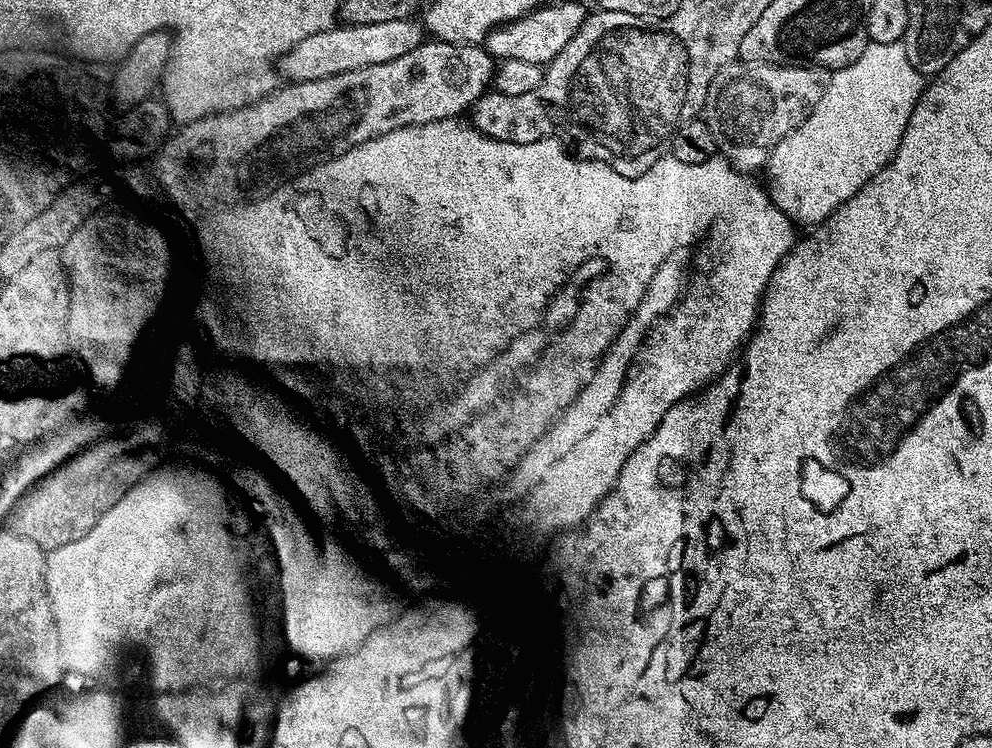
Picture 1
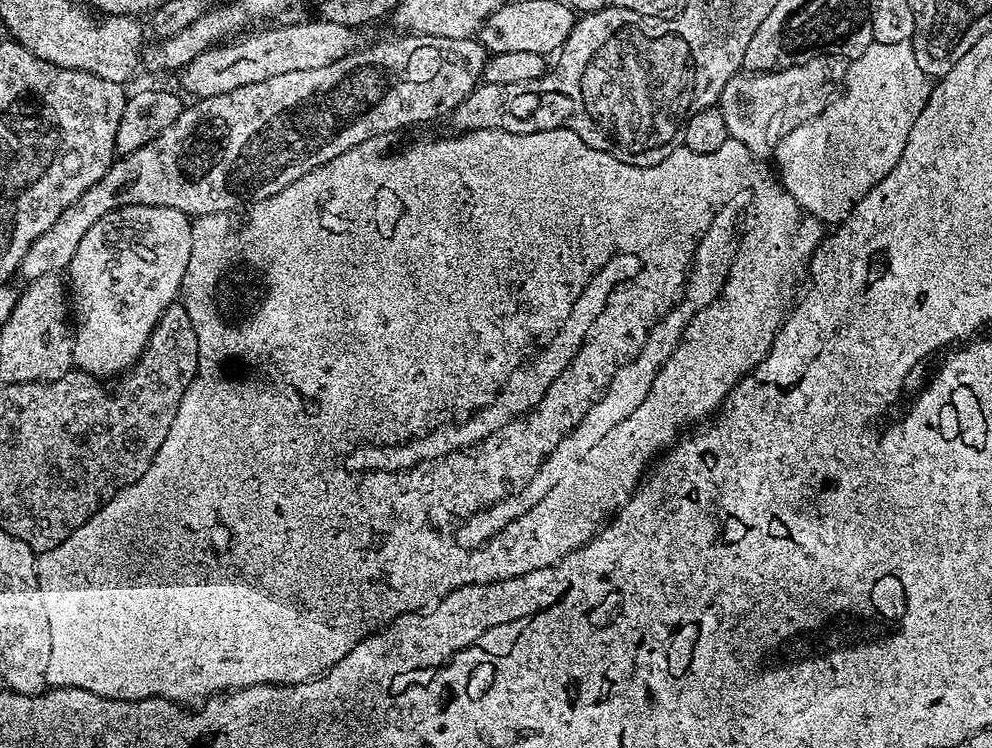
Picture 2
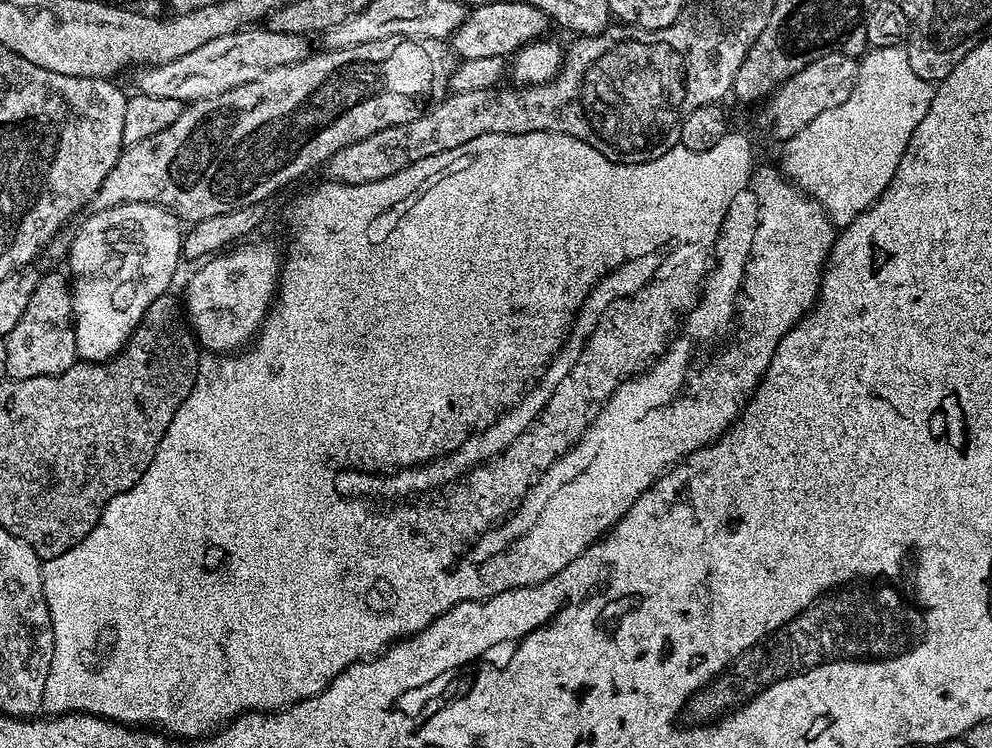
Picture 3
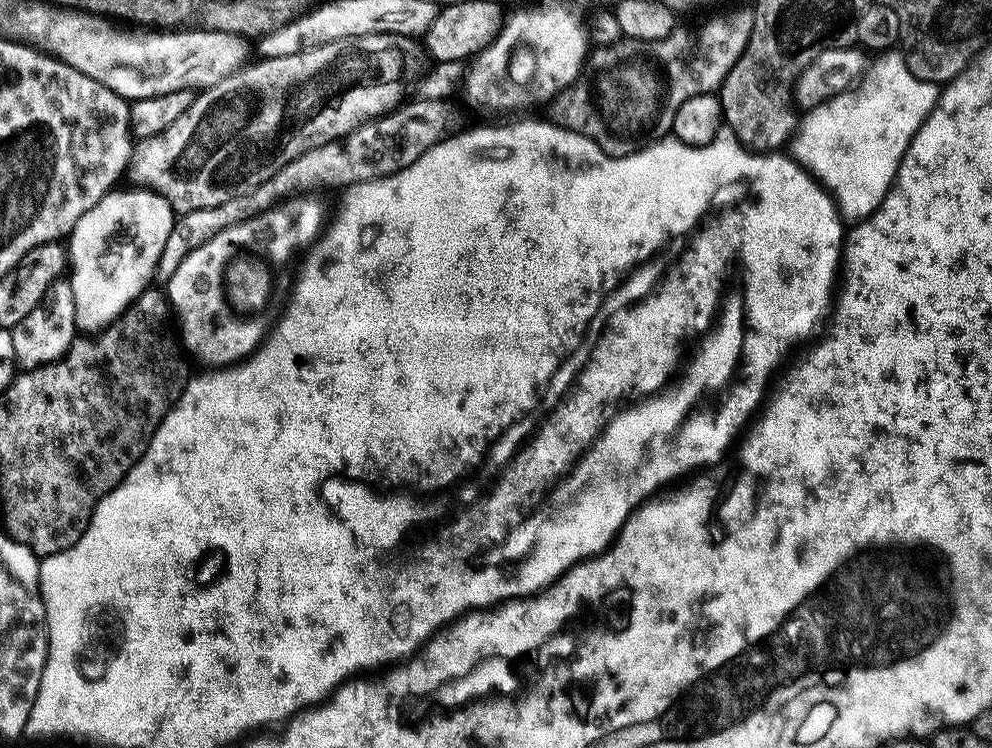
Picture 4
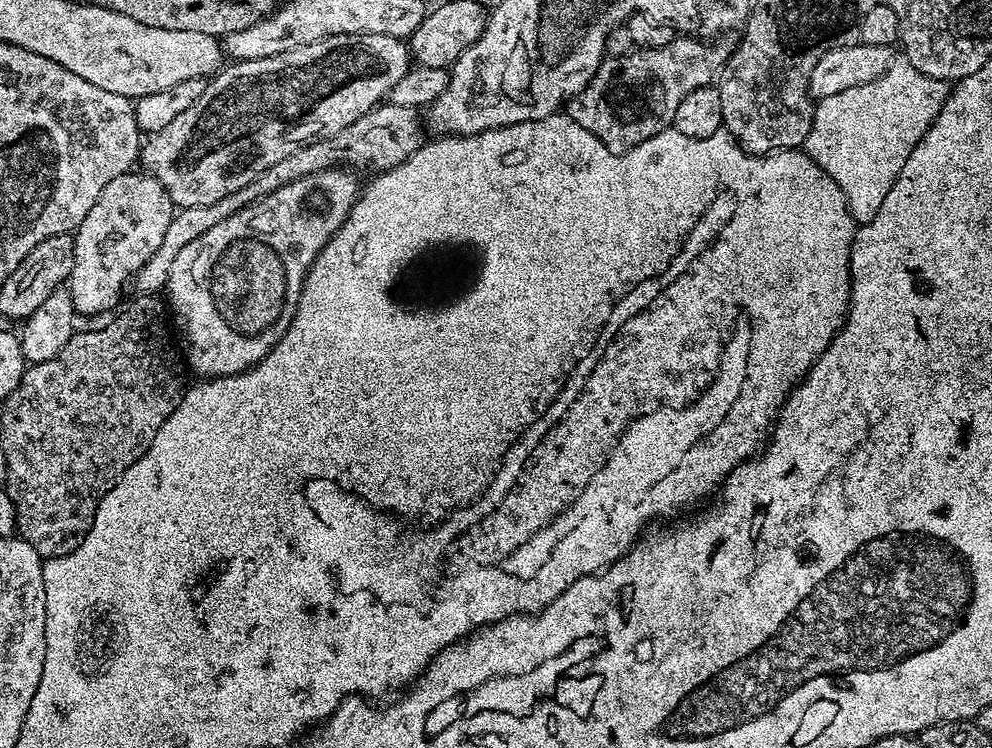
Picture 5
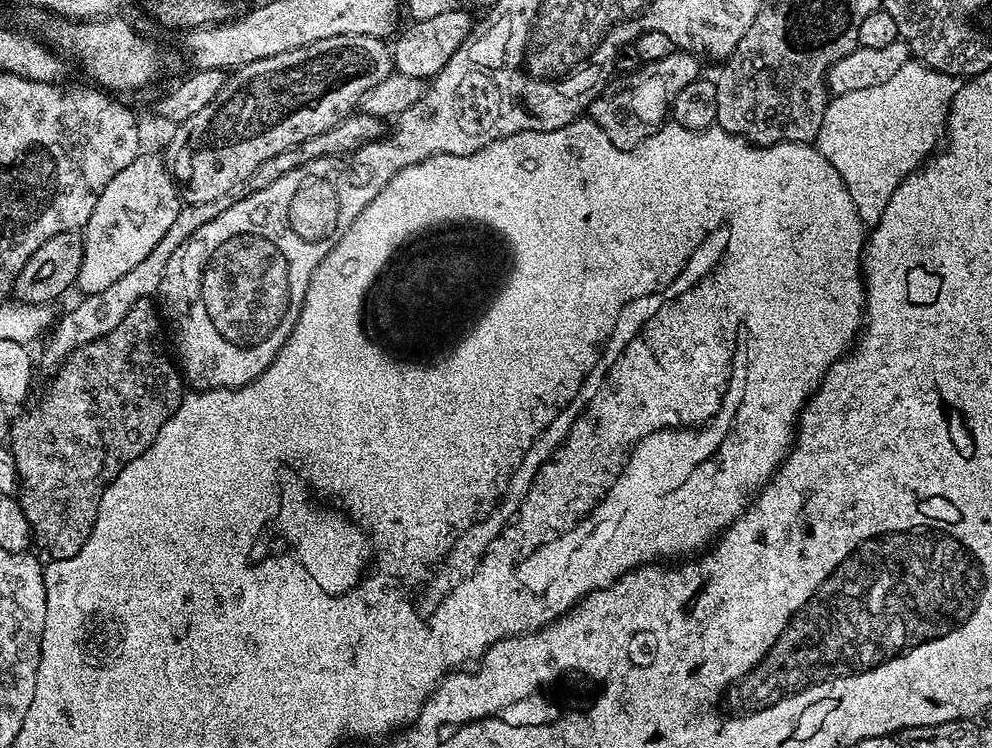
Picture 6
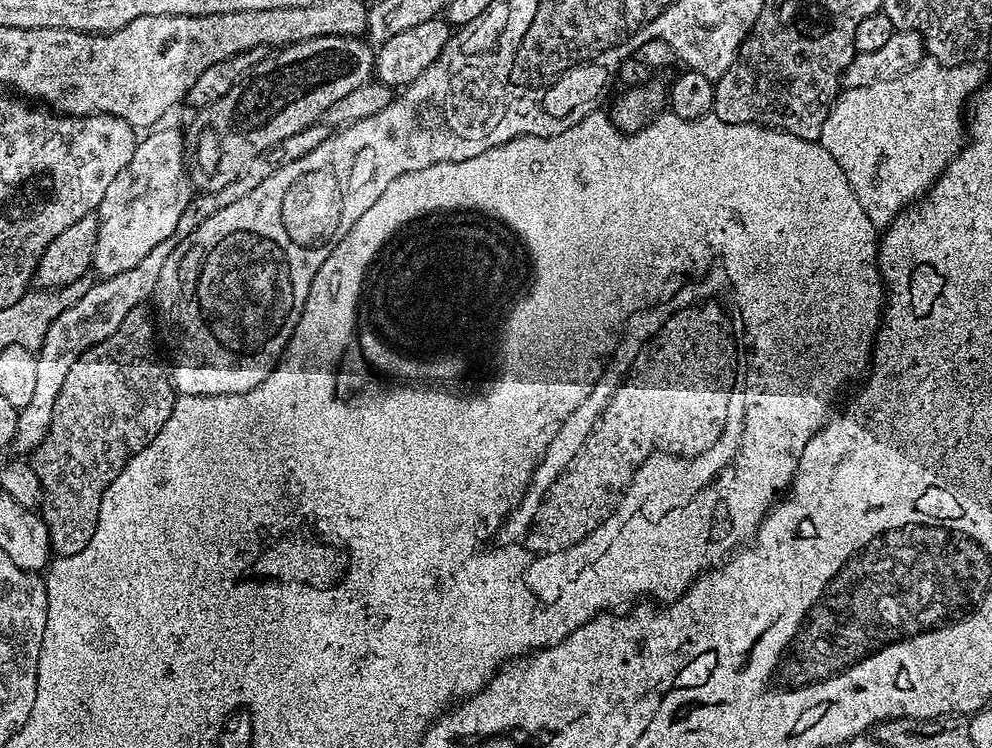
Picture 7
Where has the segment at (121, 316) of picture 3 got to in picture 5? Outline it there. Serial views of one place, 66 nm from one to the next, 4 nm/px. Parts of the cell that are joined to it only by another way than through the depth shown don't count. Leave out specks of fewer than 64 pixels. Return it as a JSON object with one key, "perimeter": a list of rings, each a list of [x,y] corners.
{"perimeter":[[[125,174],[114,178],[106,190],[90,206],[90,214],[81,222],[80,227],[74,233],[76,249],[74,250],[74,266],[68,276],[66,285],[68,292],[72,295],[72,305],[81,317],[96,316],[107,308],[115,309],[116,295],[124,283],[131,281],[140,271],[152,255],[162,246],[162,240],[166,235],[167,227],[170,226],[174,215],[172,199],[166,194],[166,190],[153,176],[139,174],[132,176]]]}

